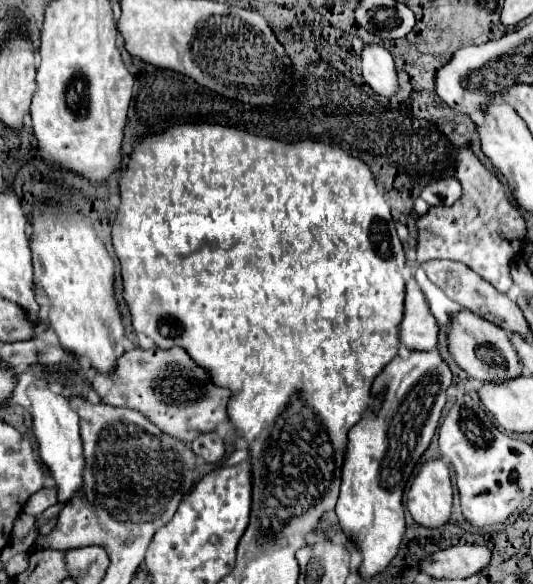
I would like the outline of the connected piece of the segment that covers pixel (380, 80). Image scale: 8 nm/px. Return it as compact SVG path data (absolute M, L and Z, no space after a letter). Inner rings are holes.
M367 45L361 53L363 79L379 95L393 95L397 91L397 71L391 53L381 45Z

